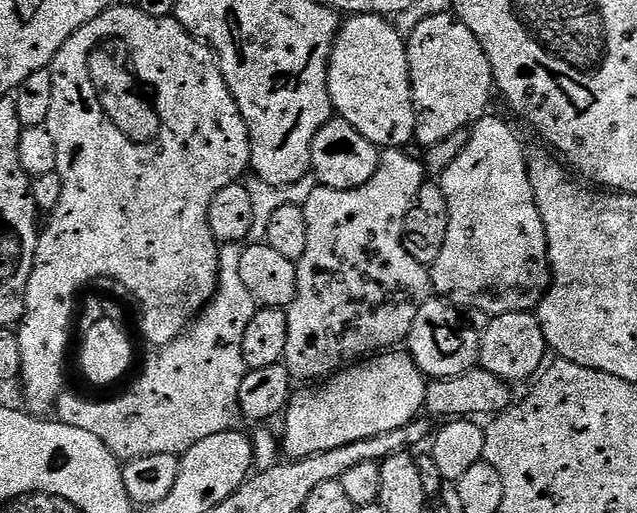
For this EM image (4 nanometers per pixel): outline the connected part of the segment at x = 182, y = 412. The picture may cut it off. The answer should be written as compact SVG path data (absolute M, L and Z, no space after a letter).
M227 244L219 251L219 287L202 314L191 323L187 333L162 347L147 362L143 375L131 386L128 394L120 398L108 397L105 408L99 408L99 422L103 420L103 428L97 428L97 440L109 448L109 452L124 463L135 458L157 456L158 454L174 454L182 456L186 450L193 448L201 440L209 436L217 436L226 430L236 429L240 421L239 393L241 384L248 369L243 359L243 337L245 328L253 320L257 303L249 296L249 288L241 281L241 256L243 250L238 245Z

